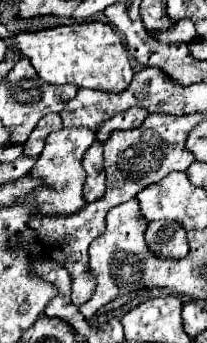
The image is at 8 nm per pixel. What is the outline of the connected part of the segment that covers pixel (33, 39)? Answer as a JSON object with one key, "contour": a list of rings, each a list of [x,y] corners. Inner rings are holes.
{"contour":[[[78,23],[38,33],[22,33],[16,37],[24,57],[28,57],[36,73],[52,85],[78,85],[86,89],[118,93],[124,91],[132,81],[132,69],[126,47],[120,35],[108,23]]]}

